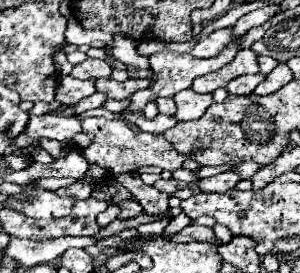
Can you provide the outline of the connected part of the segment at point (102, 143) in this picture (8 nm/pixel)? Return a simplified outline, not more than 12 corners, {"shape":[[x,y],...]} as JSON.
{"shape":[[84,118],[82,150],[110,174],[186,160],[162,134],[136,136],[124,122]]}

